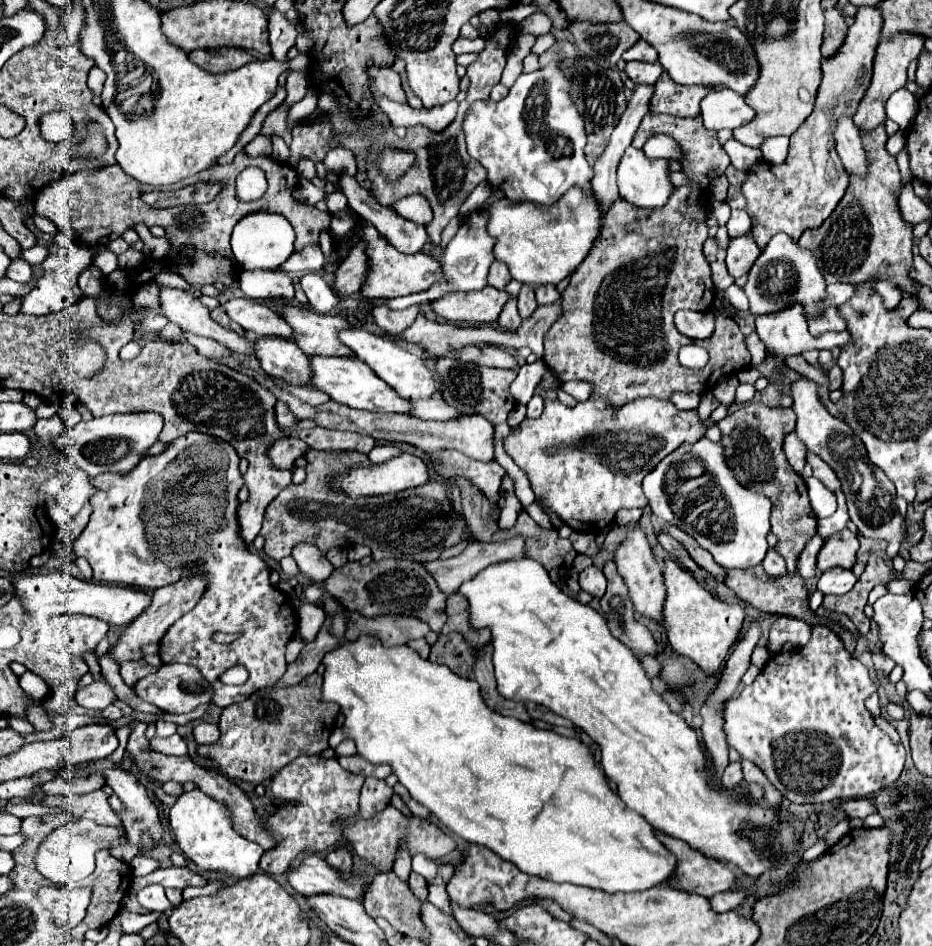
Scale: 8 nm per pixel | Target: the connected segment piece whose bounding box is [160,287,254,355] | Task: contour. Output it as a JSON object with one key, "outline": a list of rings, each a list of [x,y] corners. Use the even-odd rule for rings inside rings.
{"outline":[[[160,287],[160,315],[178,325],[184,333],[204,335],[224,343],[234,351],[254,355],[254,341],[238,337],[234,331],[214,323],[210,311],[190,291]]]}

